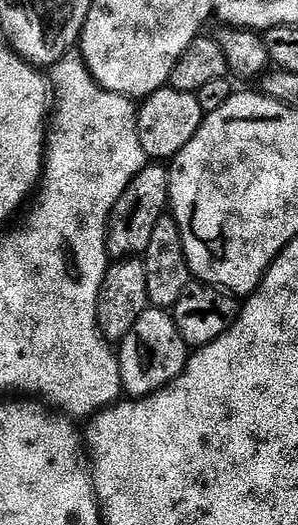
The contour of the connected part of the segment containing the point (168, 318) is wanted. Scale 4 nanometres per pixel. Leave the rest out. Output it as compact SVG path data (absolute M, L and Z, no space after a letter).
M149 307L133 323L133 331L118 342L117 356L119 359L119 374L123 384L123 393L128 398L150 397L159 389L164 389L177 375L181 375L187 366L189 347L185 339L181 339L181 331L177 331L175 318L170 312Z

